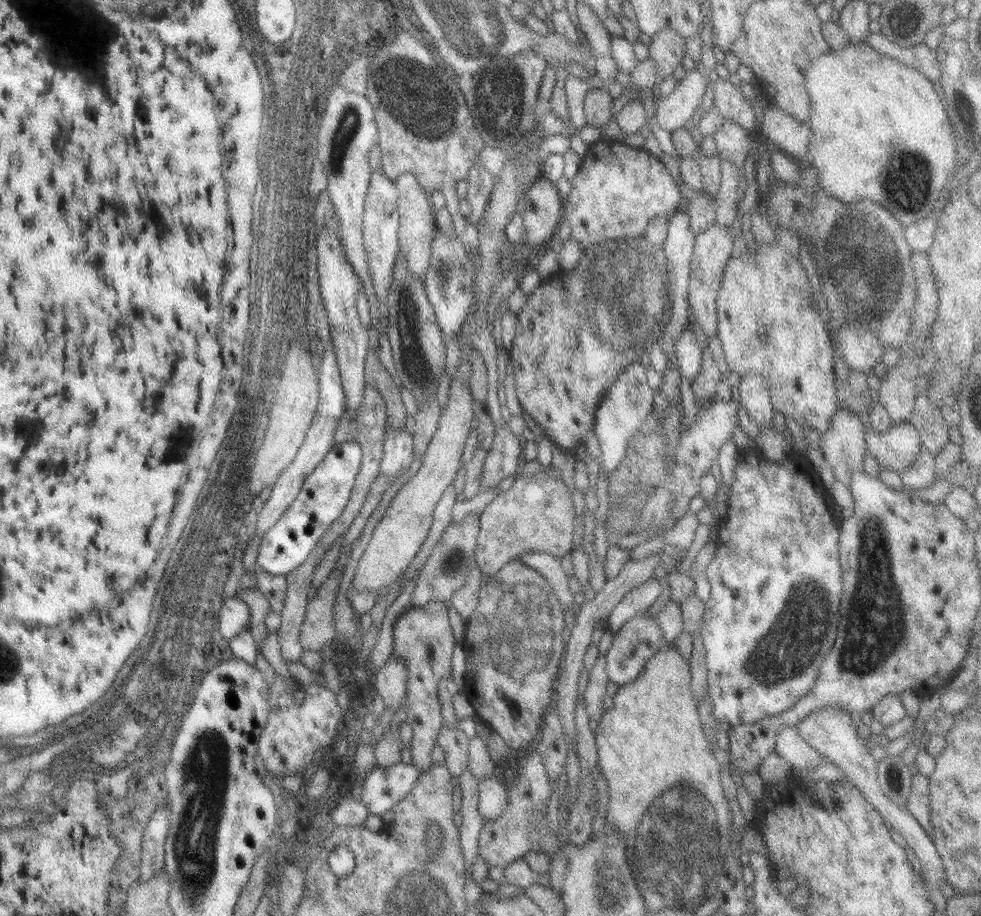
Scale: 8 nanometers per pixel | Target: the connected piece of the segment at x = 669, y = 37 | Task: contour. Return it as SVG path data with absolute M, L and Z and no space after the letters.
M661 28L648 46L649 58L656 67L655 85L670 77L684 57L684 39L673 28Z

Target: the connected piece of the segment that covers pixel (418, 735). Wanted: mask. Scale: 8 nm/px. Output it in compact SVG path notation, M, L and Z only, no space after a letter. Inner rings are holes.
M427 601L425 606L420 604L406 608L392 624L393 647L390 656L403 661L407 673L404 694L405 721L411 726L411 740L405 759L411 767L421 773L433 765L429 755L436 744L436 736L441 727L437 682L441 678L451 679L451 655L453 647L457 644L448 624L448 610L441 603Z

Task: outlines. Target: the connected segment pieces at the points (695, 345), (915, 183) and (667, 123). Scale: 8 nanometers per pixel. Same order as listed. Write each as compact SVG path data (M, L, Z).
M690 327L683 329L677 335L677 341L673 343L675 358L677 358L677 370L681 379L692 381L701 366L701 353L699 342Z
M864 44L841 46L838 50L829 50L826 54L818 54L807 65L803 71L803 88L809 96L809 118L805 124L808 127L809 137L807 143L807 153L801 158L802 161L809 162L815 166L817 172L817 182L819 186L831 197L843 203L857 203L859 200L869 200L881 204L895 220L898 220L903 227L910 222L926 217L933 209L937 200L941 199L939 192L941 188L953 177L957 154L955 152L954 132L950 121L945 118L946 112L939 98L933 92L932 82L925 76L904 65L897 60L874 52L872 48Z
M697 70L687 72L667 96L656 102L655 126L669 133L686 126L706 89L707 80Z

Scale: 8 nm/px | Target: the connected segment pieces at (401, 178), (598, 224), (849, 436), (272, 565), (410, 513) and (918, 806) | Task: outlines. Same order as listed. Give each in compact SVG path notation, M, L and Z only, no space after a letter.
M403 173L397 175L393 187L397 191L397 246L398 253L401 253L407 261L409 273L413 273L413 279L423 280L423 275L429 267L431 239L437 233L434 222L434 212L431 209L430 195L426 193L415 181L413 173Z
M605 137L588 146L585 156L580 158L577 172L569 181L571 188L562 200L561 219L566 220L571 230L570 237L581 247L602 240L641 237L651 218L661 216L667 219L671 214L680 211L679 190L659 158L655 158L643 149L633 149L623 142L612 141Z
M839 408L831 415L827 431L819 434L820 439L815 445L823 458L823 466L829 467L833 480L839 481L845 487L848 487L851 473L862 471L863 450L865 449L864 426L864 421L859 419L855 413L848 409Z
M356 441L331 445L329 452L322 458L322 463L303 480L292 504L260 539L256 562L263 572L271 576L285 576L311 554L319 538L339 518L347 505L358 474L360 458L360 447Z
M465 343L461 348L461 361L453 372L453 378L449 383L447 401L440 409L437 427L427 448L423 453L423 462L419 470L413 474L408 482L405 482L389 502L385 514L373 528L373 534L363 550L363 555L354 570L352 588L355 591L375 591L381 586L392 586L399 575L409 567L424 539L427 537L432 524L432 511L439 501L441 494L449 485L452 485L456 476L459 457L469 434L471 420L472 394L469 390L469 354L474 350L471 345Z
M913 774L910 778L910 793L907 797L906 809L921 825L921 828L931 836L931 823L929 820L928 780L921 774Z

